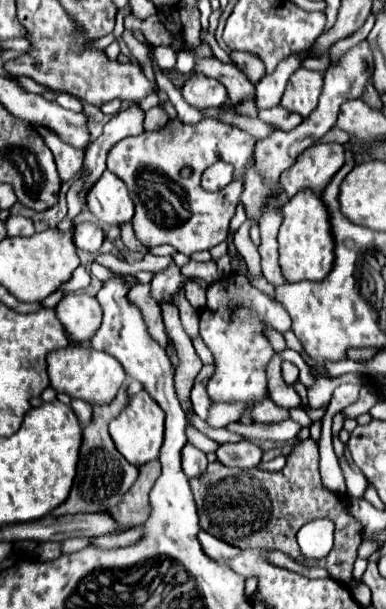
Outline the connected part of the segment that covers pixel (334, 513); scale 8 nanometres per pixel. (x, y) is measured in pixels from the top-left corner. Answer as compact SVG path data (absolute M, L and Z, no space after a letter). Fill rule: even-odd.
M312 437L300 441L292 449L292 453L286 457L284 469L278 473L260 471L256 467L230 469L214 461L208 465L204 475L190 479L190 487L196 499L200 527L210 535L238 549L278 549L294 561L302 563L304 567L326 569L336 581L346 583L352 579L352 565L358 557L358 547L362 543L360 525L356 525L356 521L348 517L348 505L344 505L344 495L332 493L322 485L318 473L318 445ZM314 519L330 519L336 525L334 547L320 561L304 559L296 543L298 529Z

